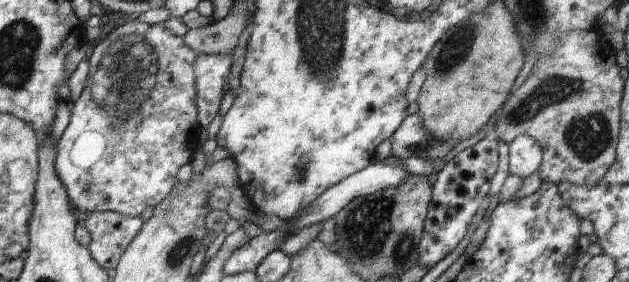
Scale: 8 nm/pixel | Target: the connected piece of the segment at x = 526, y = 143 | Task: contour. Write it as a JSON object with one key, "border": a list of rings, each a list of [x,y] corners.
{"border":[[[517,136],[515,140],[509,142],[509,176],[529,176],[535,170],[539,170],[543,162],[543,150],[541,146],[529,138],[529,136]]]}

